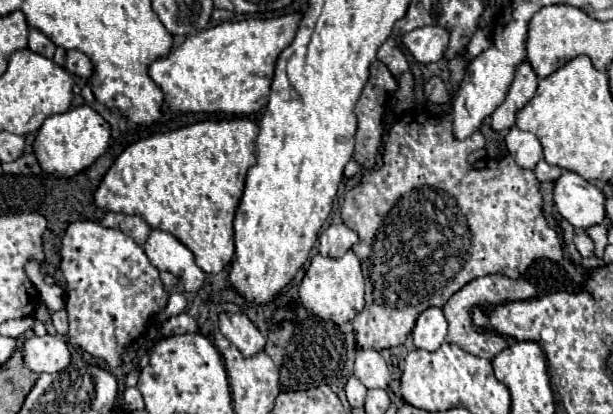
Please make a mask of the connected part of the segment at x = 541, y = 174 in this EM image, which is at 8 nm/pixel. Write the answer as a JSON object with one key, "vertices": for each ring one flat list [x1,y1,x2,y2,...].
{"vertices":[[540,160,538,166,534,168,534,174,540,182,552,182,552,180,558,180,562,170,558,166,550,166,546,160]]}

